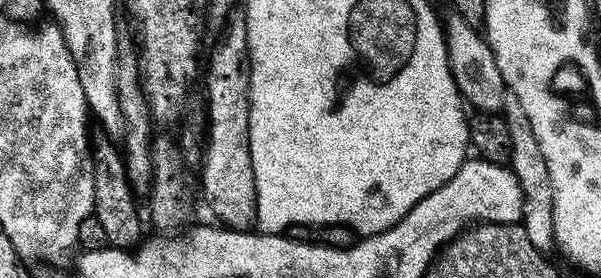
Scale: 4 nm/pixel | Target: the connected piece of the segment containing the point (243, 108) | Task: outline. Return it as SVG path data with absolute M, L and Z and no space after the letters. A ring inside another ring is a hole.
M244 16L228 18L229 26L221 37L221 42L209 57L209 74L205 77L205 101L209 104L209 125L207 121L207 144L203 149L200 166L199 189L205 192L205 201L222 226L230 229L248 230L257 220L257 192L255 191L255 171L251 165L249 150L249 40Z

